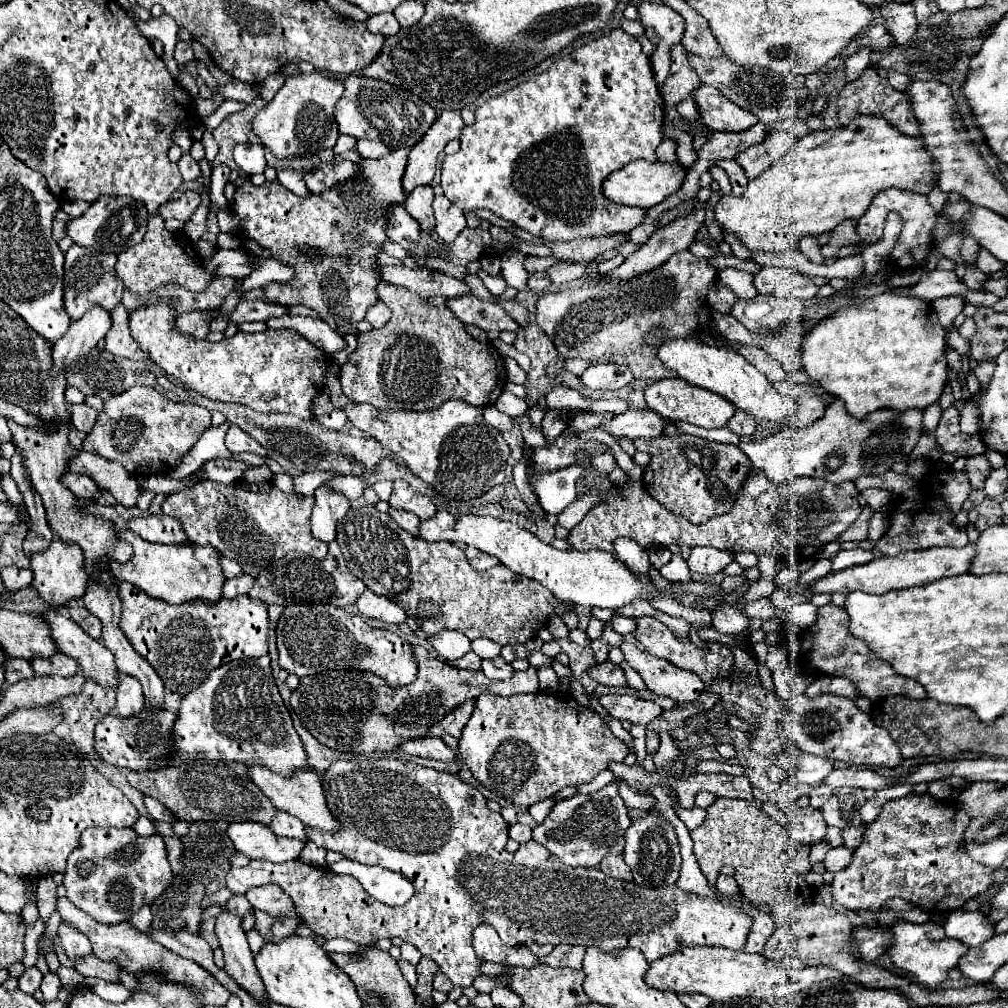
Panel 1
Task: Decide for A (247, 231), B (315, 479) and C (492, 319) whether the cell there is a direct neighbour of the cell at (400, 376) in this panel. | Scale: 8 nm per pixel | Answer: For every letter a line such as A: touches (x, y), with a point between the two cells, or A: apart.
A: touches (377, 291)
B: apart
C: touches (454, 314)

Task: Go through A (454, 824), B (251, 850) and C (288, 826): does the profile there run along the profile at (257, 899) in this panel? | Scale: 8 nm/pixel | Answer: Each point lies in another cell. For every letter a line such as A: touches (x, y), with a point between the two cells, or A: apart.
A: touches (280, 887)
B: apart
C: apart

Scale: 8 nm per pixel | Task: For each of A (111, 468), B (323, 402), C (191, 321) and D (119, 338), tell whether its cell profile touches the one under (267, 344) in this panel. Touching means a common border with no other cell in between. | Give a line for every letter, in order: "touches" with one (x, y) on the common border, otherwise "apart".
A: apart
B: touches (311, 403)
C: touches (184, 332)
D: touches (135, 339)

